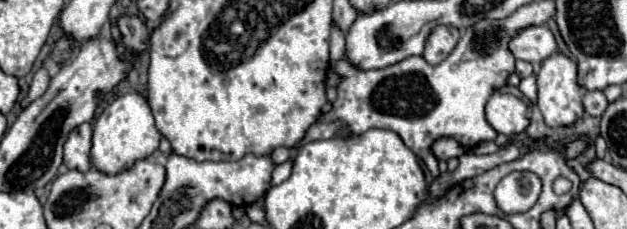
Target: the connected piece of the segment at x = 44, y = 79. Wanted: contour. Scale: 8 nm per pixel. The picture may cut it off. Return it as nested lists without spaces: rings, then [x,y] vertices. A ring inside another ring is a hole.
[[[42,63],[42,67],[34,73],[34,81],[32,81],[32,85],[30,85],[30,91],[28,91],[26,99],[22,101],[22,107],[26,107],[30,101],[38,99],[38,97],[48,89],[48,85],[50,85],[50,73],[48,73],[48,69],[46,69],[46,63]]]

